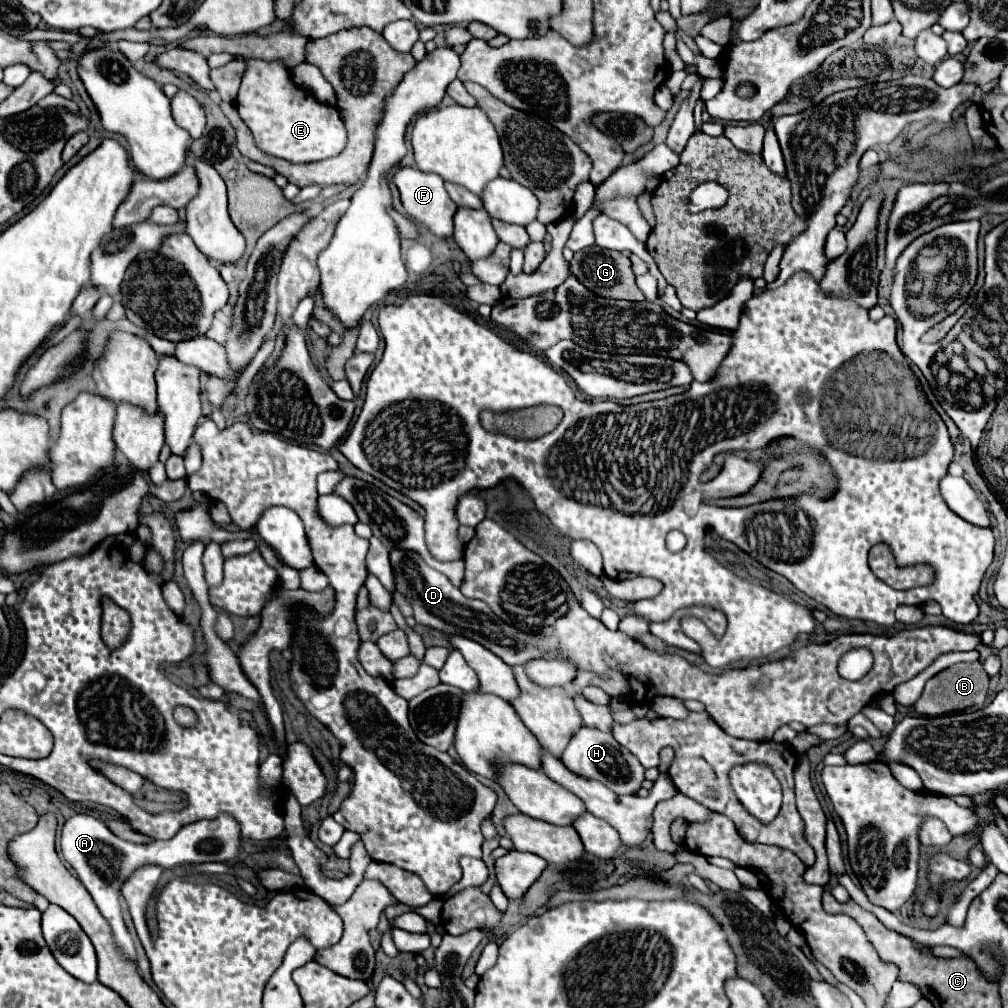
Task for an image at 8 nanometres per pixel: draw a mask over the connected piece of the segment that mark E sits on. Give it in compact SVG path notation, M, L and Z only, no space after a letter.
M247 61L247 71L237 95L237 111L245 125L251 129L255 145L291 163L311 163L335 157L347 143L347 129L337 107L321 103L313 93L295 85L291 73L279 63Z

